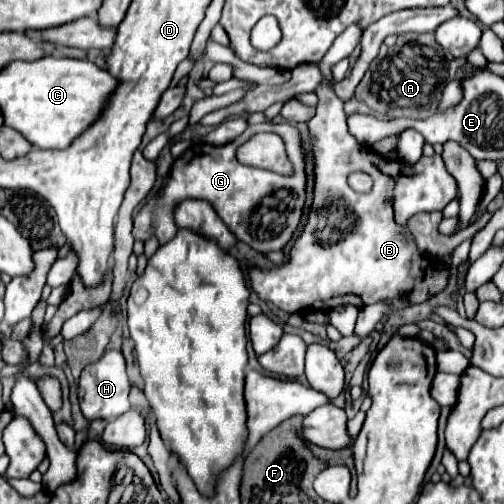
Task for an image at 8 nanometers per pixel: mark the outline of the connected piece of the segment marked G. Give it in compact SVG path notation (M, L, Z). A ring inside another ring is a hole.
M261 123L261 125L249 125L237 139L221 147L207 143L191 145L179 159L175 159L165 185L133 217L133 237L145 243L155 235L159 245L171 241L179 231L173 219L173 211L175 205L179 205L185 199L209 201L215 213L221 217L221 221L235 233L235 237L251 245L255 251L267 253L267 251L283 249L283 245L291 239L301 219L301 209L305 203L305 171L303 171L303 151L301 151L299 131L289 123L281 123L281 125ZM261 131L271 131L281 135L287 157L293 163L291 177L281 177L273 171L265 171L257 167L245 167L237 161L235 157L237 147Z

